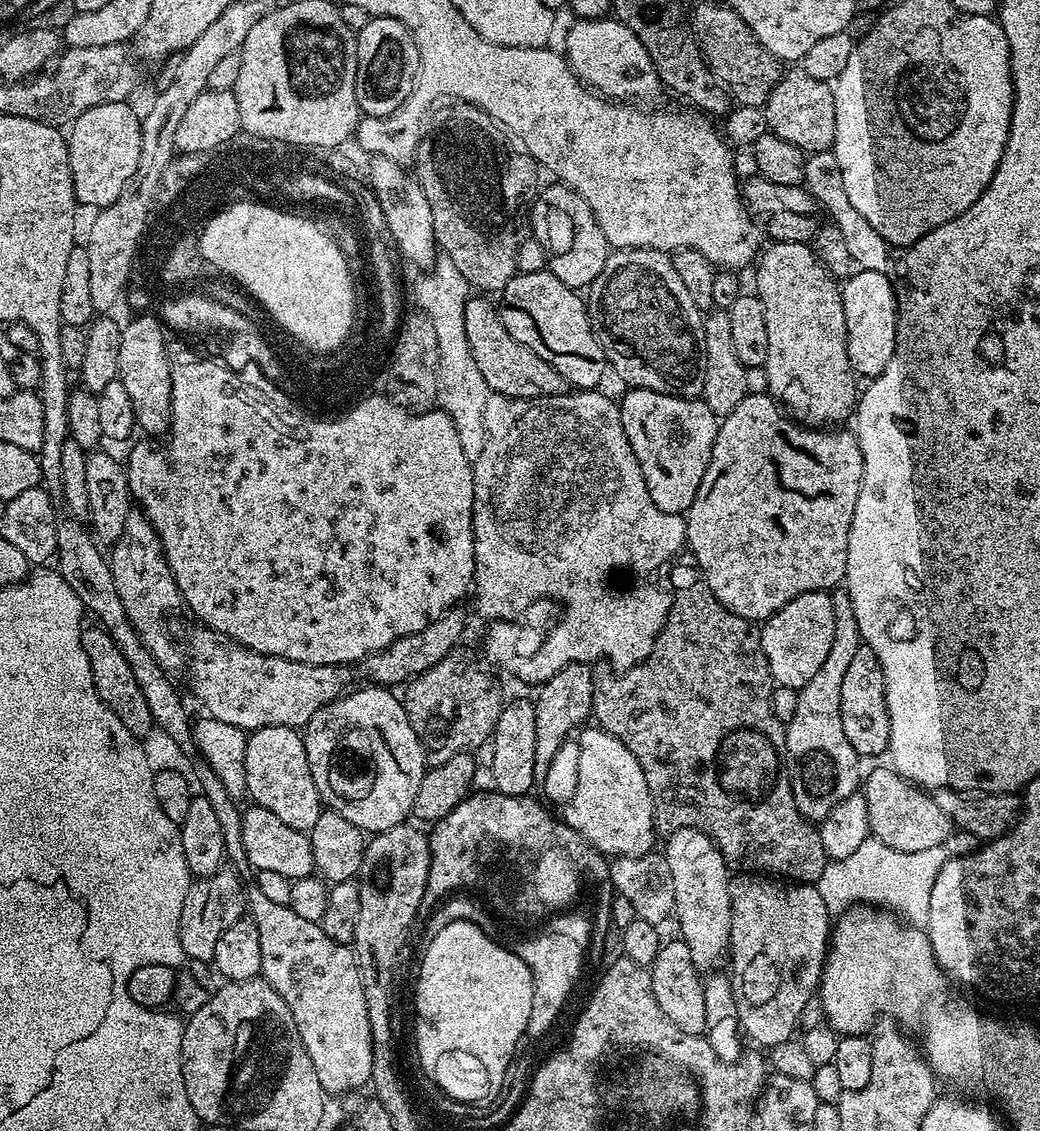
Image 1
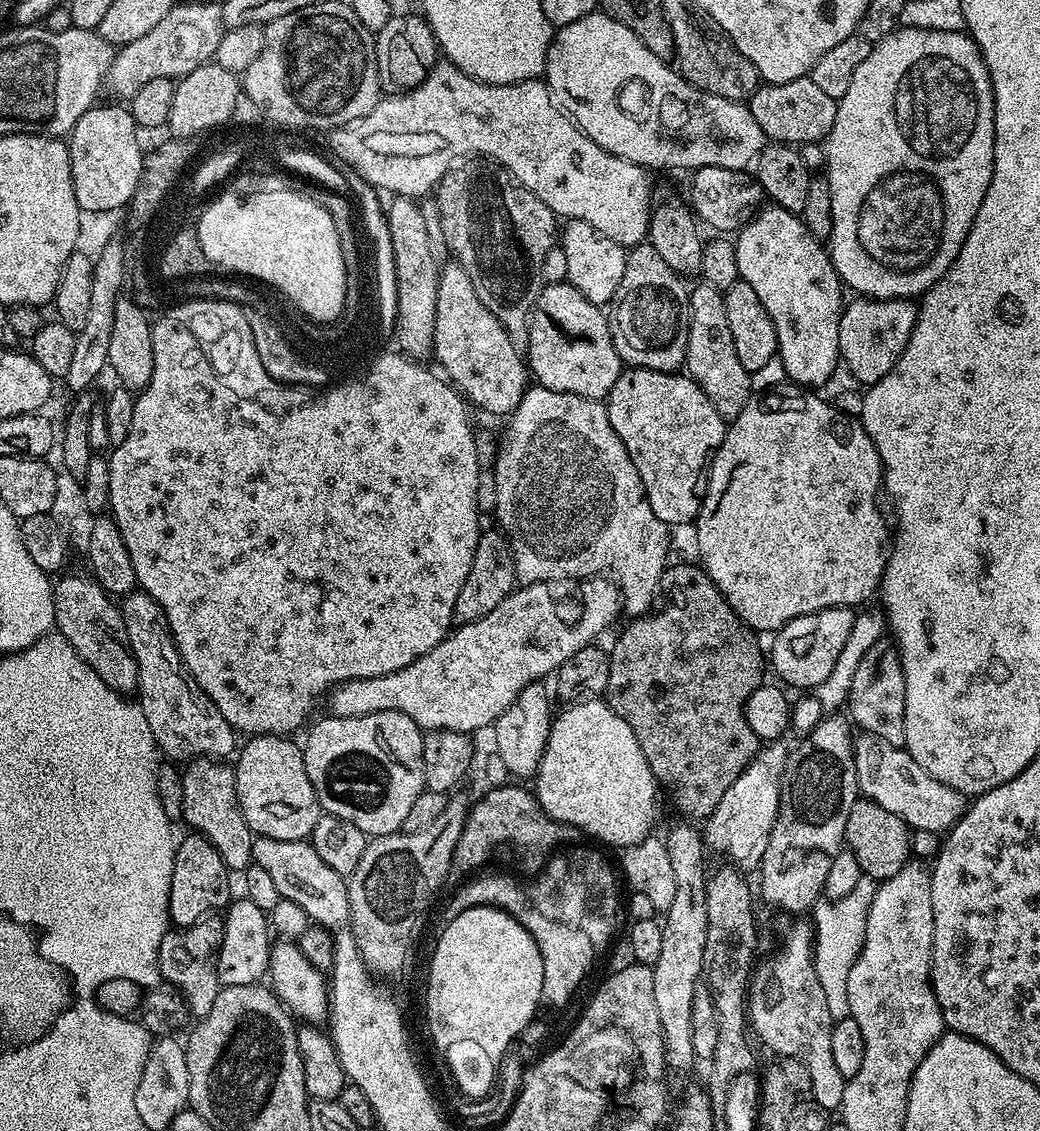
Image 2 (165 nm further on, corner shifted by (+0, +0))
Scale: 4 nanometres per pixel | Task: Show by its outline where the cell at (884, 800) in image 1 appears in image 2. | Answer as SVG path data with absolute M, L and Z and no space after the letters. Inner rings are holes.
M857 798L854 806L850 806L850 818L846 818L846 834L844 842L847 851L854 854L861 873L873 882L888 880L910 859L908 851L912 848L912 836L905 820L898 814L890 814L890 810L882 810L872 800Z

